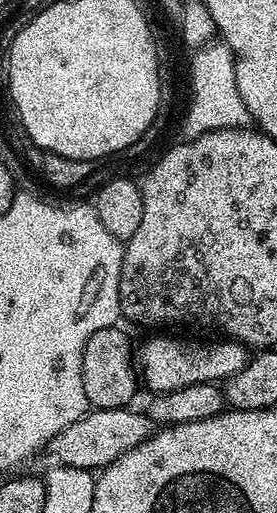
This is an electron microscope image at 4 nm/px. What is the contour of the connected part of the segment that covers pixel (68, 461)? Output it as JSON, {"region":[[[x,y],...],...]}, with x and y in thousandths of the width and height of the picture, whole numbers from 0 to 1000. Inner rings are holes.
{"region":[[[484,795],[318,799],[285,819],[271,819],[209,844],[177,864],[170,887],[195,908],[245,914],[350,918],[383,912],[444,883],[502,869],[560,838],[560,827],[527,803],[480,801]]]}

